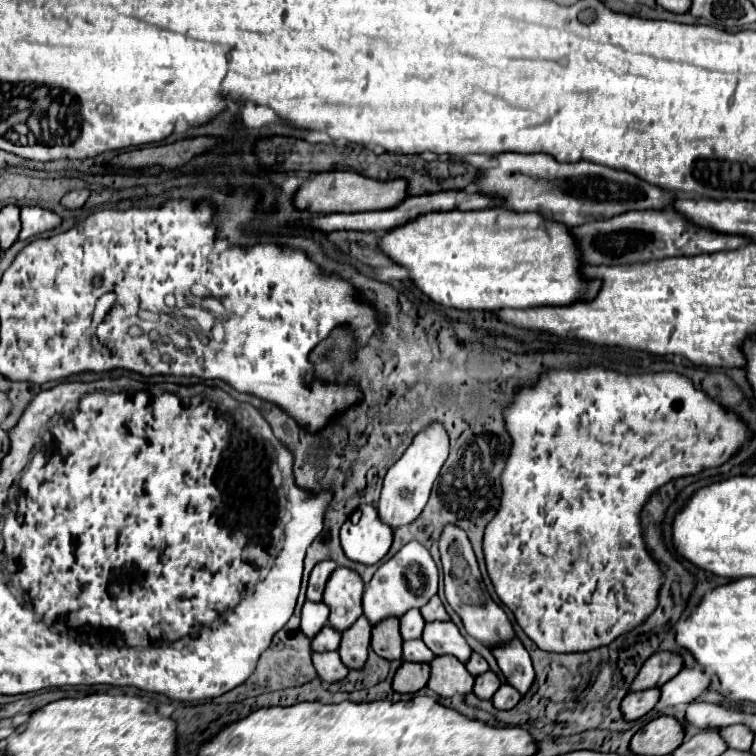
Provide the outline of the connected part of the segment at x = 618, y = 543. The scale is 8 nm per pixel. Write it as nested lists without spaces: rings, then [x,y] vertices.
[[[582,369],[578,373],[572,371],[550,371],[548,377],[542,377],[536,387],[524,389],[516,395],[508,411],[504,411],[506,429],[512,435],[512,453],[502,473],[502,505],[496,517],[488,523],[484,533],[484,557],[486,569],[494,583],[494,589],[504,605],[512,609],[518,625],[524,633],[546,651],[570,653],[570,651],[590,651],[614,641],[620,633],[634,629],[642,623],[658,605],[658,589],[662,583],[662,573],[658,565],[646,551],[642,533],[640,533],[640,509],[646,503],[648,495],[656,491],[660,485],[670,479],[682,475],[694,475],[706,467],[722,465],[730,459],[732,453],[750,437],[746,423],[742,423],[734,413],[724,411],[718,403],[708,399],[702,391],[694,389],[692,381],[678,373],[654,373],[654,375],[620,375],[604,369]]]

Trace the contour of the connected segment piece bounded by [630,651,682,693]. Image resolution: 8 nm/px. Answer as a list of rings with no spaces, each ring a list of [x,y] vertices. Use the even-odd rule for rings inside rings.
[[[666,651],[654,653],[650,659],[646,659],[642,669],[638,671],[636,681],[632,681],[632,685],[630,685],[630,691],[634,693],[634,691],[646,691],[646,689],[662,687],[680,669],[682,669],[682,659],[678,655],[672,655]]]

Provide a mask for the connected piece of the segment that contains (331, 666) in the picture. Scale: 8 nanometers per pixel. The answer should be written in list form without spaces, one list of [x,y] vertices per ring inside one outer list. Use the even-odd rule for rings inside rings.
[[[314,653],[312,655],[312,663],[314,663],[314,669],[318,673],[318,677],[324,681],[324,683],[336,683],[336,681],[342,681],[346,675],[348,675],[348,669],[342,665],[338,653]]]

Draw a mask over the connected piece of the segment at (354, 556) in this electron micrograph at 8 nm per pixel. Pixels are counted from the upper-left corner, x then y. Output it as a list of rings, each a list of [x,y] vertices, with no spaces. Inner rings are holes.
[[[360,507],[362,517],[354,525],[346,521],[340,529],[340,543],[350,561],[362,565],[378,563],[392,545],[392,529],[384,525],[374,507]]]

